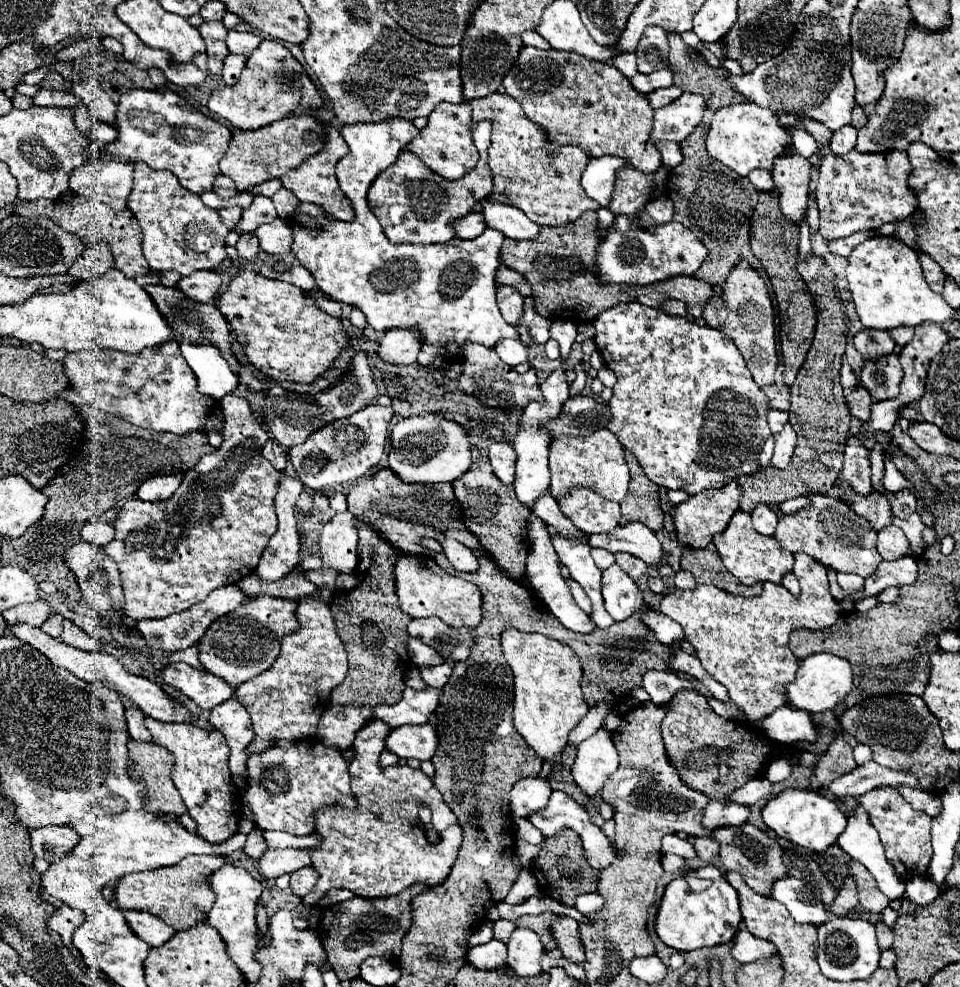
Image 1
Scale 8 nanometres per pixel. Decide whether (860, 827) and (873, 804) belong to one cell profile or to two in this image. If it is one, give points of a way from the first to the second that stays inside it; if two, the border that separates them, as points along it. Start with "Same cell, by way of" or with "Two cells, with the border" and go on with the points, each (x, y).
Two cells, with the border (847, 817), (855, 812), (856, 806), (862, 807), (866, 811), (870, 824), (878, 831), (886, 858), (895, 870)

